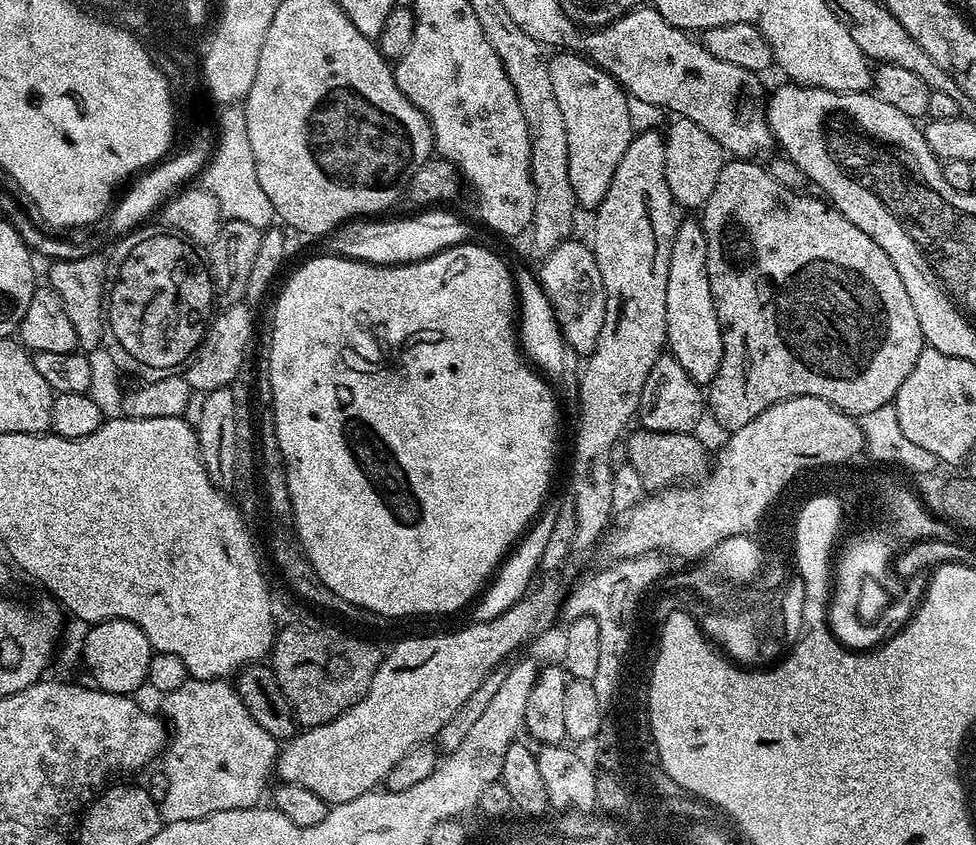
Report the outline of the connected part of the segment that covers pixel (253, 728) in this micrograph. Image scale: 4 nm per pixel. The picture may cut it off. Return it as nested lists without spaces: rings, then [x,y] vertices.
[[[189,679],[178,686],[178,690],[163,693],[163,719],[170,729],[166,747],[162,753],[162,771],[168,783],[166,798],[158,801],[160,818],[164,824],[174,822],[190,822],[198,818],[206,818],[222,810],[242,810],[254,808],[261,803],[260,795],[264,792],[264,783],[268,775],[273,775],[278,755],[278,742],[254,718],[250,718],[250,710],[242,706],[242,698],[238,698],[235,687],[227,679],[194,680]]]

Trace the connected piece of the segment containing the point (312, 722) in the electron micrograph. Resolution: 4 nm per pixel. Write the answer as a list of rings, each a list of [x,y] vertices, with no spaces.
[[[288,624],[276,633],[270,667],[282,694],[290,702],[297,725],[305,729],[329,724],[352,708],[370,690],[382,652],[368,640],[359,640],[336,628],[303,628]]]

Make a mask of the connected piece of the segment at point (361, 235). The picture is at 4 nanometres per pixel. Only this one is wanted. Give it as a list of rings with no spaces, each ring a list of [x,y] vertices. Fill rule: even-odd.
[[[420,210],[417,211],[420,212],[417,216],[408,216],[405,220],[384,220],[381,224],[368,224],[372,222],[353,223],[348,226],[353,226],[353,228],[345,227],[331,237],[331,240],[333,239],[331,251],[349,260],[362,260],[366,264],[383,264],[387,266],[390,264],[411,264],[414,260],[424,260],[442,250],[453,248],[455,244],[465,243],[469,239],[467,226],[454,213],[440,211],[444,210]]]

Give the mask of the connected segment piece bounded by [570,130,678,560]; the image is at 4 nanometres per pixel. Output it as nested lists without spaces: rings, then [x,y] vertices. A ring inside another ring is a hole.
[[[637,131],[633,135],[630,146],[626,146],[626,154],[622,154],[622,162],[618,162],[618,170],[614,170],[614,178],[610,178],[610,190],[606,190],[606,198],[594,209],[596,221],[592,224],[592,240],[590,247],[594,258],[598,262],[598,270],[602,274],[602,286],[606,294],[606,318],[602,322],[602,334],[598,334],[598,342],[594,350],[583,361],[584,369],[580,368],[578,375],[580,381],[580,403],[578,414],[580,417],[576,420],[576,441],[572,444],[572,496],[570,502],[574,506],[574,518],[576,519],[576,529],[574,530],[574,542],[572,543],[572,556],[575,559],[584,560],[596,548],[596,543],[601,543],[605,537],[606,531],[613,523],[614,515],[614,463],[612,464],[612,451],[616,448],[616,439],[620,435],[625,435],[624,427],[628,423],[633,423],[634,417],[640,411],[640,395],[642,386],[646,386],[646,374],[650,374],[650,366],[658,360],[660,355],[665,351],[668,343],[666,334],[666,274],[670,274],[670,250],[672,249],[672,239],[678,227],[678,219],[672,211],[672,195],[670,186],[666,182],[664,171],[666,170],[666,150],[664,149],[664,137],[659,131]]]

